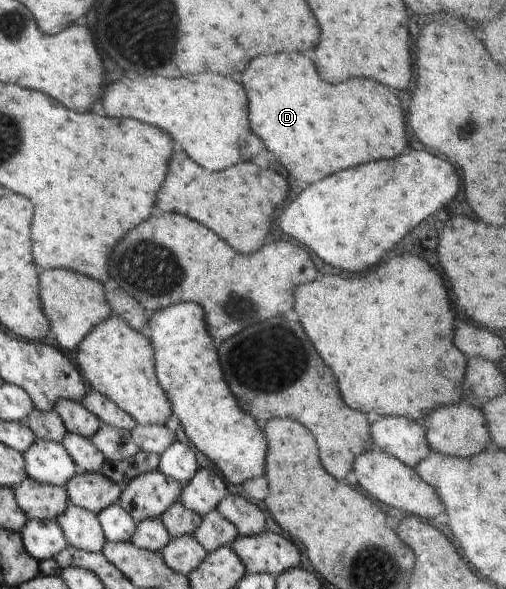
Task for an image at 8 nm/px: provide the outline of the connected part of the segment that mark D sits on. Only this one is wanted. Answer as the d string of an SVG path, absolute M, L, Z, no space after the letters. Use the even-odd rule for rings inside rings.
M282 54L276 58L254 58L242 72L242 86L250 100L250 122L254 124L250 128L286 170L304 184L318 182L328 174L362 162L396 158L406 148L408 138L400 100L390 88L374 80L352 78L334 88L318 76L316 66L306 56ZM358 100L360 106L370 108L364 116L358 110L354 112Z

